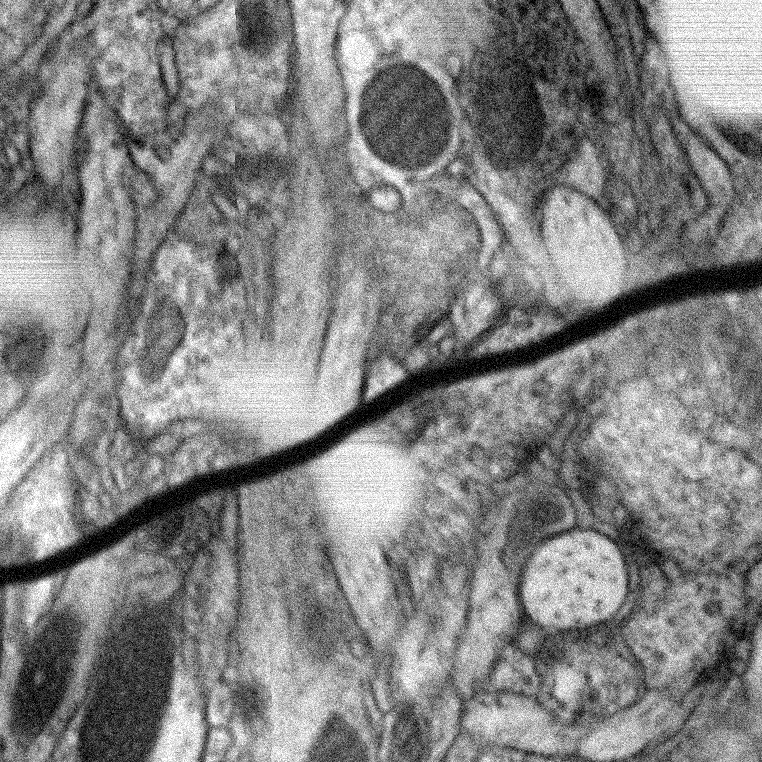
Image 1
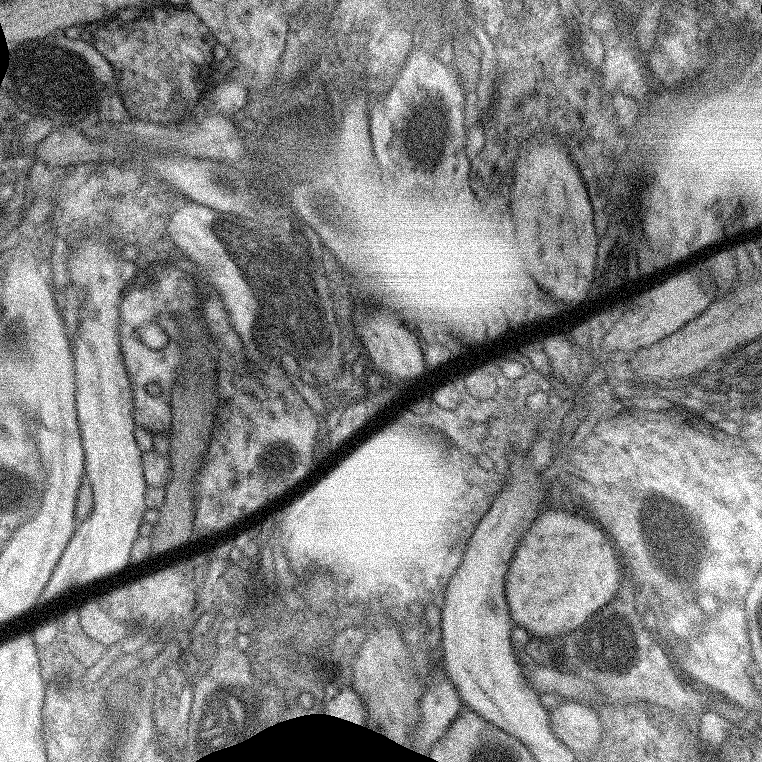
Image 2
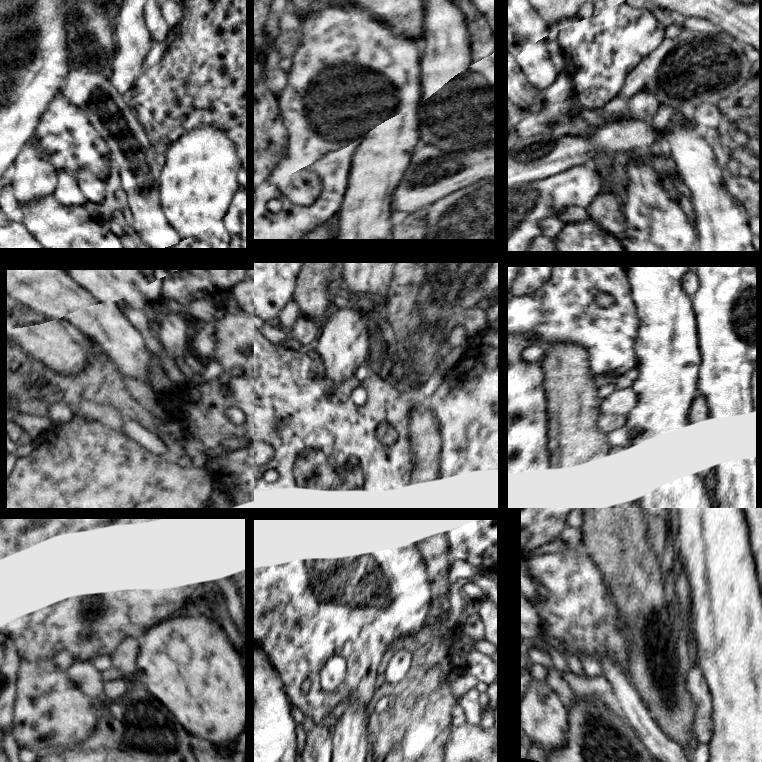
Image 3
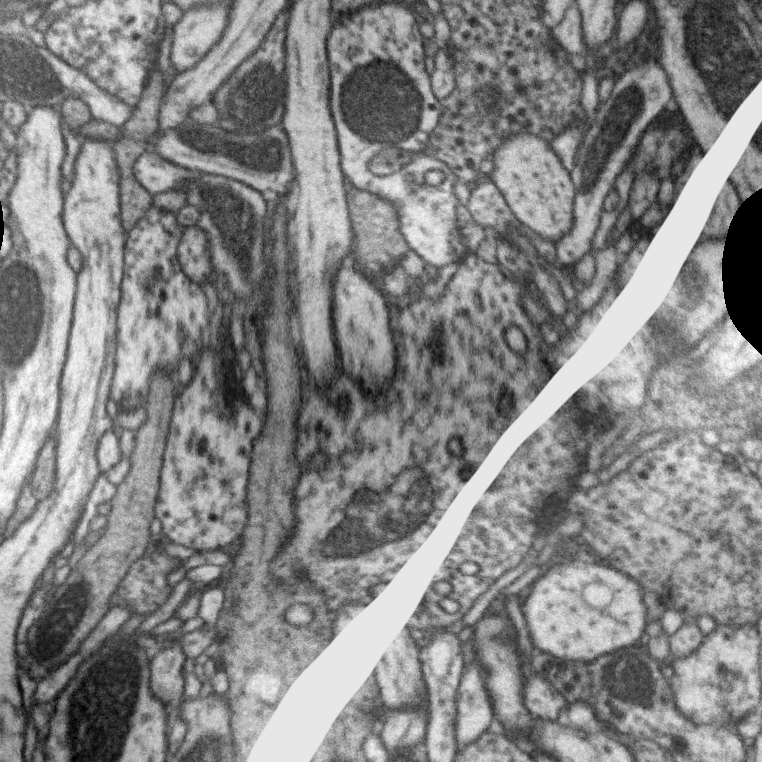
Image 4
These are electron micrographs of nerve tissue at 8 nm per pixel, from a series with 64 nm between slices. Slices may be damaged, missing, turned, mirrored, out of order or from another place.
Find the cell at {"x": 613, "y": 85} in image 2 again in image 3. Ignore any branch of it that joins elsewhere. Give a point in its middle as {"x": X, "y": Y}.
{"x": 134, "y": 42}

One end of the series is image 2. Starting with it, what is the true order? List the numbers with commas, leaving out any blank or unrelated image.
2, 3, 4, 1

